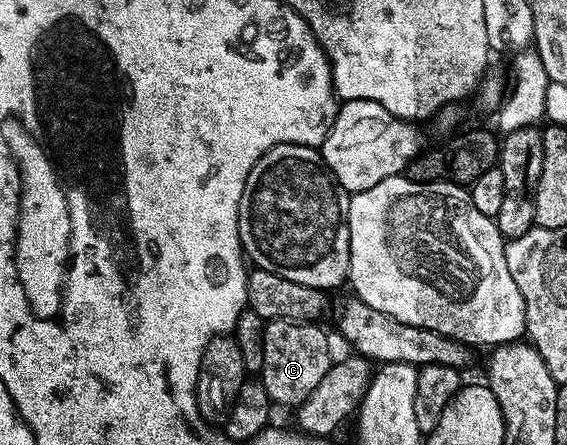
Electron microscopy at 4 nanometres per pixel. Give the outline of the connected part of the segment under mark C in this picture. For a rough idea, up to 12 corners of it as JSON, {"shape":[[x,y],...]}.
{"shape":[[269,319],[258,381],[295,409],[332,368],[315,322]]}

